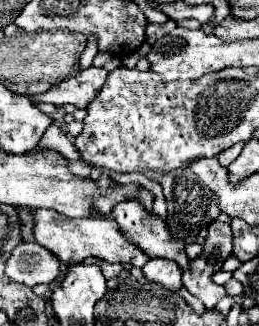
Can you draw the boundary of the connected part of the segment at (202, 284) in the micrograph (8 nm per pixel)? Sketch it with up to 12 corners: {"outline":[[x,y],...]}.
{"outline":[[229,225],[207,227],[203,253],[183,271],[183,287],[207,309],[227,295],[213,281],[231,255]]}

